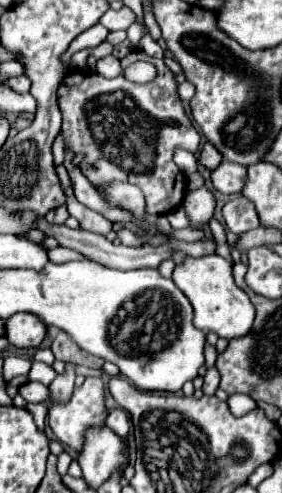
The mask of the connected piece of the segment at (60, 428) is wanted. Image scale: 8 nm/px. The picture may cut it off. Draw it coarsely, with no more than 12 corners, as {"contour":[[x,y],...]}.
{"contour":[[85,378],[47,420],[59,442],[81,452],[85,432],[103,428],[101,378]]}

